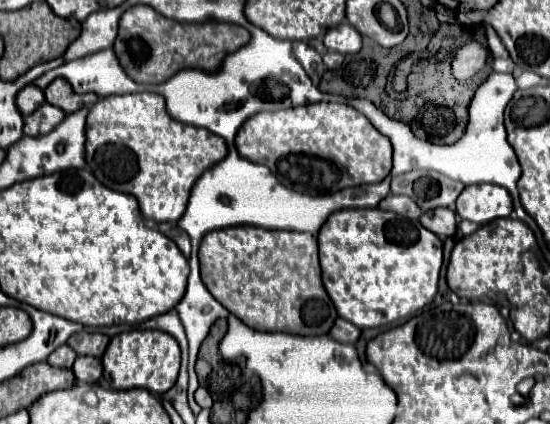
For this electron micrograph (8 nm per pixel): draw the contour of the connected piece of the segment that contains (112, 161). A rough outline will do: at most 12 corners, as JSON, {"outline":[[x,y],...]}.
{"outline":[[157,93],[87,115],[85,159],[145,219],[179,221],[227,155]]}

